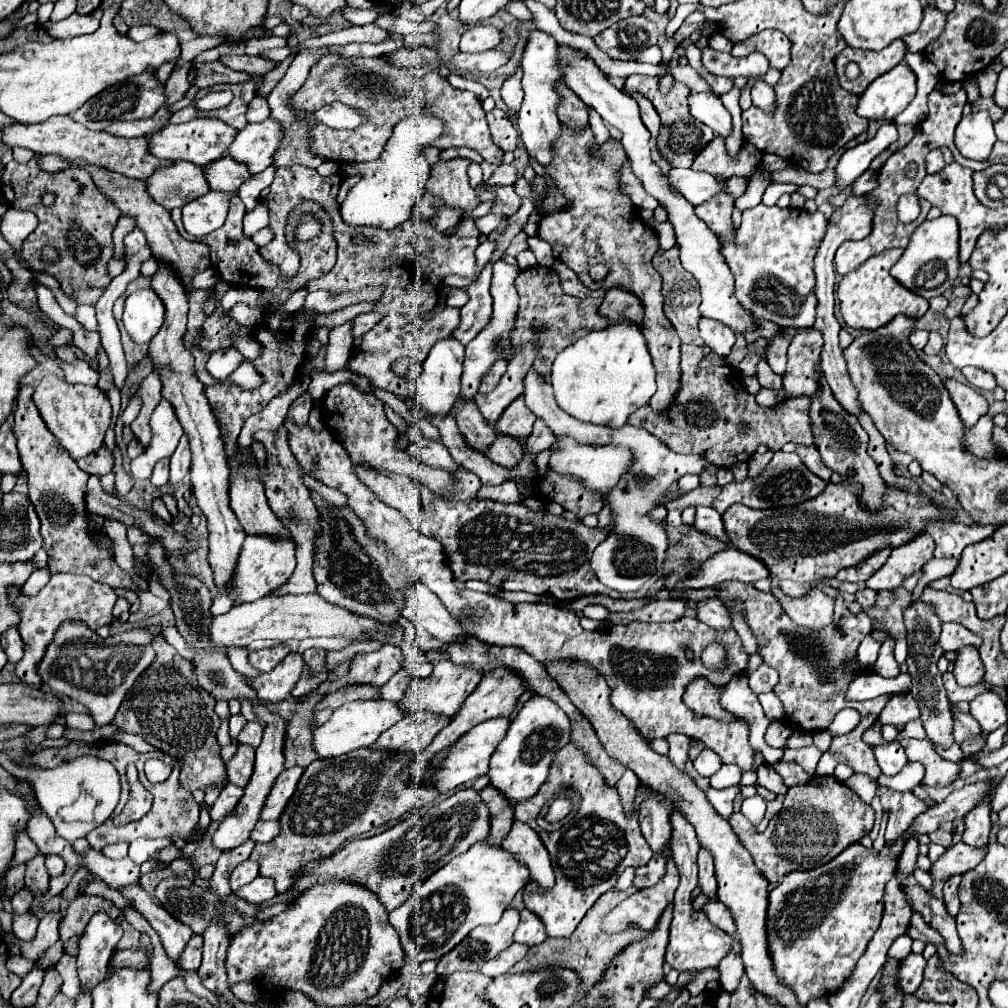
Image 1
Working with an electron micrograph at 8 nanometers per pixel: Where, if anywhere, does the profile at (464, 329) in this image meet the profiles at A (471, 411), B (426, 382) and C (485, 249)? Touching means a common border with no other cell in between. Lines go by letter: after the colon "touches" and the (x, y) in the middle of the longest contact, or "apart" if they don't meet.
A: apart
B: touches (458, 339)
C: touches (483, 266)

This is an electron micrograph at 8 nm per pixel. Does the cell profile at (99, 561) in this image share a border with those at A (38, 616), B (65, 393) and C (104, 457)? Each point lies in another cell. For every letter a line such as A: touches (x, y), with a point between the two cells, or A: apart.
A: touches (85, 575)
B: touches (48, 428)
C: touches (81, 468)

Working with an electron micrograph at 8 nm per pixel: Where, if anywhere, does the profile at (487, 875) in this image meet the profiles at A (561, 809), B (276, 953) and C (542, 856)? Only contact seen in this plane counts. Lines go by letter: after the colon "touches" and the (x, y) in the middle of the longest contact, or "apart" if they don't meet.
A: apart
B: touches (397, 933)
C: touches (518, 858)

